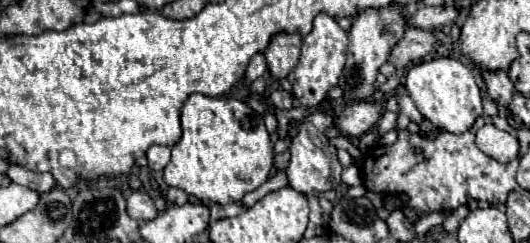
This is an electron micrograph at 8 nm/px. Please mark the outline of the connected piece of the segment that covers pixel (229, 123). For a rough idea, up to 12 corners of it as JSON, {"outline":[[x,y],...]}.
{"outline":[[192,94],[164,168],[206,204],[268,180],[274,146],[236,98]]}

